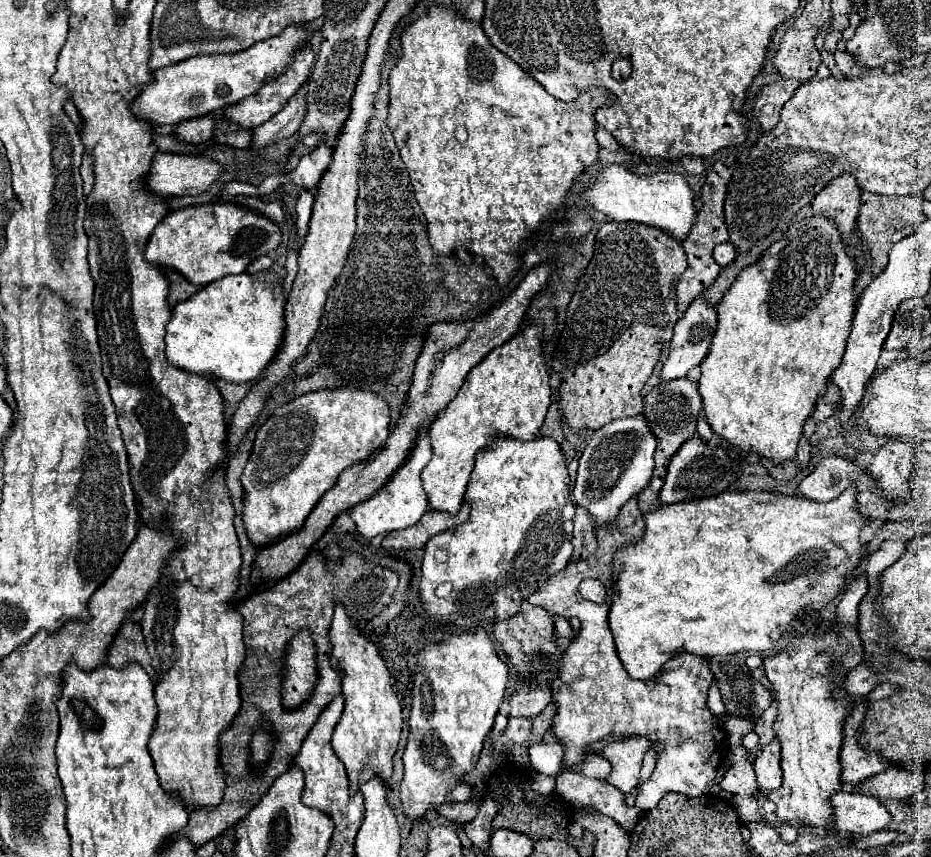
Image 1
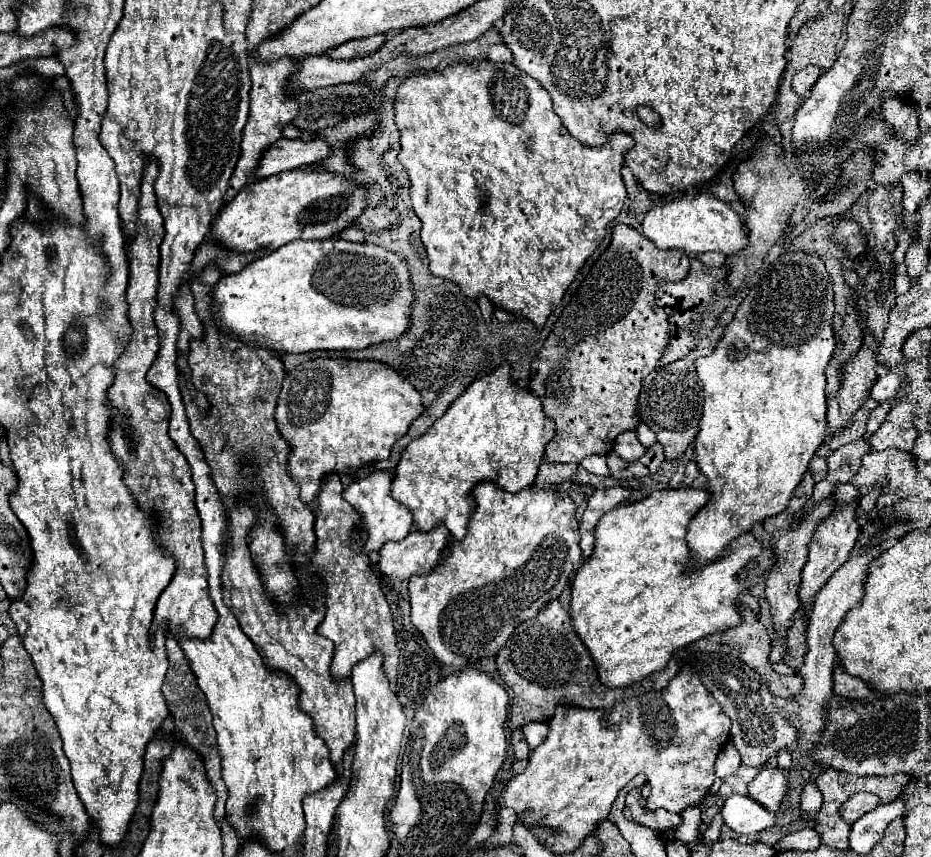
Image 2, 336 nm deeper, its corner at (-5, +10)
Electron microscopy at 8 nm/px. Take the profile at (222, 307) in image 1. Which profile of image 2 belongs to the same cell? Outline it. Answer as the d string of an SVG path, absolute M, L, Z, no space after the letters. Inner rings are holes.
M330 237L324 241L292 241L276 251L272 251L270 255L264 255L256 261L252 261L250 265L246 265L242 271L232 273L232 275L224 275L212 289L210 293L210 313L212 313L212 321L218 329L220 335L228 337L228 339L236 339L242 343L256 343L264 349L270 349L274 353L308 353L308 351L320 351L320 349L366 349L374 343L382 343L382 341L390 341L396 335L402 335L408 327L408 315L410 315L410 305L414 301L412 295L412 287L410 283L406 283L406 261L400 259L398 255L394 255L392 251L386 251L384 247L378 245L366 245L366 243L350 243L350 241L342 241L338 237Z

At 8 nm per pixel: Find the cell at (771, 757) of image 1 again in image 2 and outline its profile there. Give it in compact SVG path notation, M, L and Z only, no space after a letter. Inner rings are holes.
M770 761L748 783L748 793L750 793L750 797L754 797L754 801L764 805L766 809L778 809L786 795L786 789L788 789L786 785L788 785L788 781L786 781L784 769L776 767L776 763Z

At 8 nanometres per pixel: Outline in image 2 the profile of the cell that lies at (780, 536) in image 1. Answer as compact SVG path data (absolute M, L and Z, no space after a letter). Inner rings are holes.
M664 489L654 491L636 503L620 505L600 519L596 527L594 555L576 571L572 579L570 615L576 633L582 641L586 641L586 647L592 653L600 679L606 687L628 687L640 683L654 671L664 669L678 649L684 649L706 635L722 633L742 623L740 595L756 587L760 579L766 579L774 569L774 549L764 545L750 531L738 535L722 551L722 555L708 565L692 573L686 569L692 561L686 531L694 515L704 507L704 503L710 501L710 497L712 495L706 489Z

